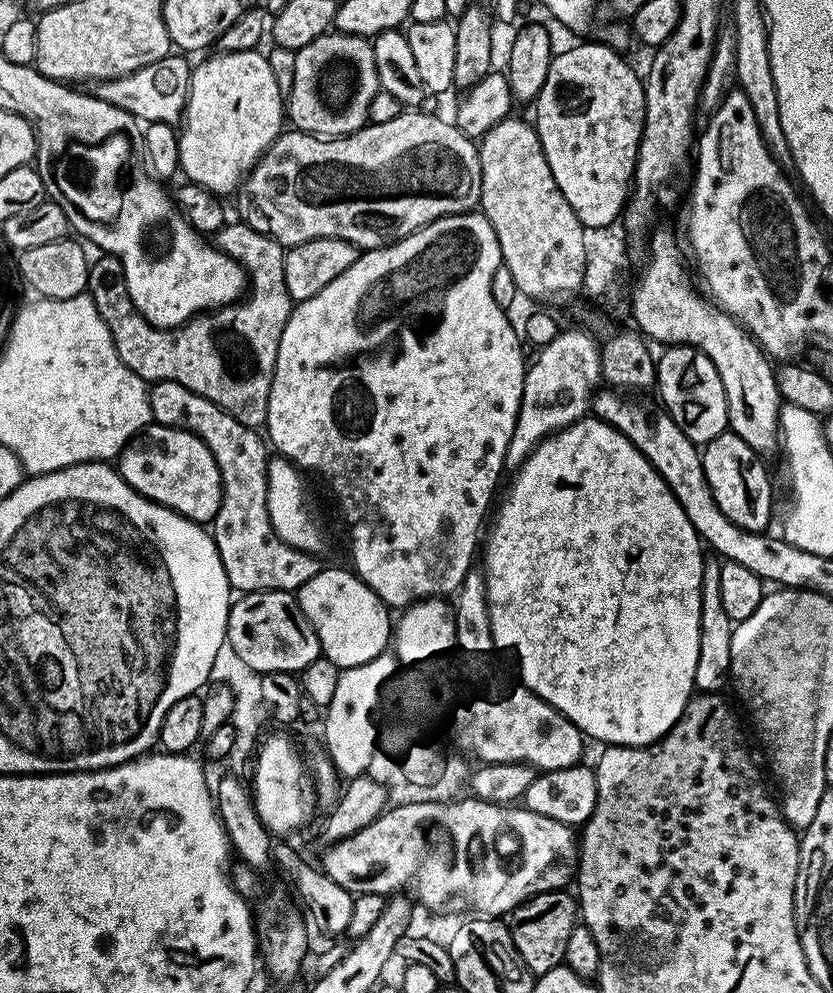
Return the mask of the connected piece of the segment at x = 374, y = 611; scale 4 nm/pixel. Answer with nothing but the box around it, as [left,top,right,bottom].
[295,567,394,670]

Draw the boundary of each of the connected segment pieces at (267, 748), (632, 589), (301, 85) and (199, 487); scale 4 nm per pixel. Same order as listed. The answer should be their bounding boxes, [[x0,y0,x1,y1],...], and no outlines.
[[250,735,318,837],[482,414,706,748],[286,30,380,138],[118,423,224,526]]

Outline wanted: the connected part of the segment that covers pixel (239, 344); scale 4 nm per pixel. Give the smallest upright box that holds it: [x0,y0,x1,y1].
[86,223,294,430]

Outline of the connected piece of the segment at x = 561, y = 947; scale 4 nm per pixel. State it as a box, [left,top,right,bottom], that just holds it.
[506,890,578,977]

